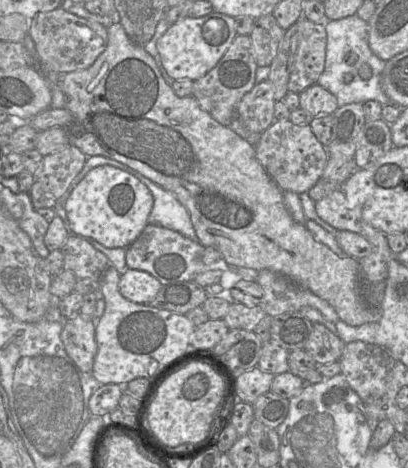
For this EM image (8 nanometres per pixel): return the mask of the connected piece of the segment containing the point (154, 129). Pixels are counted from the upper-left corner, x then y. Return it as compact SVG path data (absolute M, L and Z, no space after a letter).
M119 22L107 28L108 43L105 51L88 68L76 72L62 74L57 77L57 84L66 96L67 109L73 116L73 121L66 128L69 144L77 147L87 157L104 156L121 162L136 170L144 177L171 192L176 199L187 209L197 239L200 244L216 249L225 261L226 266L234 268L252 268L257 271L271 270L283 275L298 286L305 288L316 296L326 300L336 311L341 321L350 326L360 326L365 323L376 322L380 319L378 307L367 305L359 293L359 262L353 257L340 257L321 242L318 242L305 225L297 223L287 211L283 202L283 191L269 176L256 158L255 146L233 132L229 127L221 125L212 116L204 111L193 96L178 97L172 86L163 79L153 57L140 45L133 43L127 36Z

